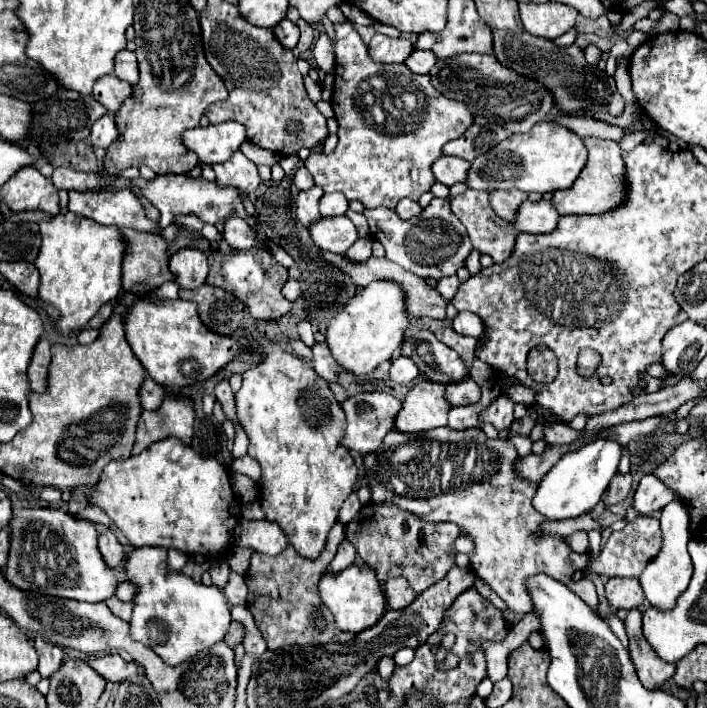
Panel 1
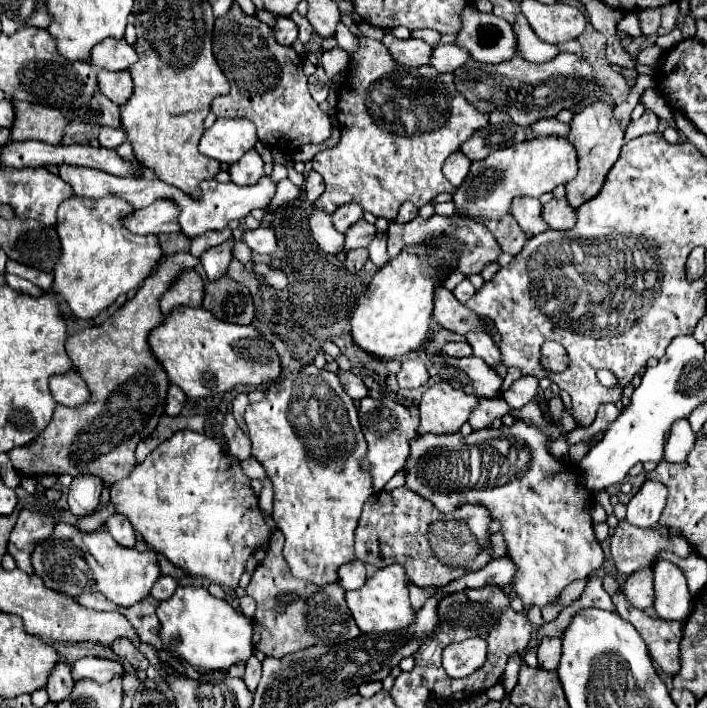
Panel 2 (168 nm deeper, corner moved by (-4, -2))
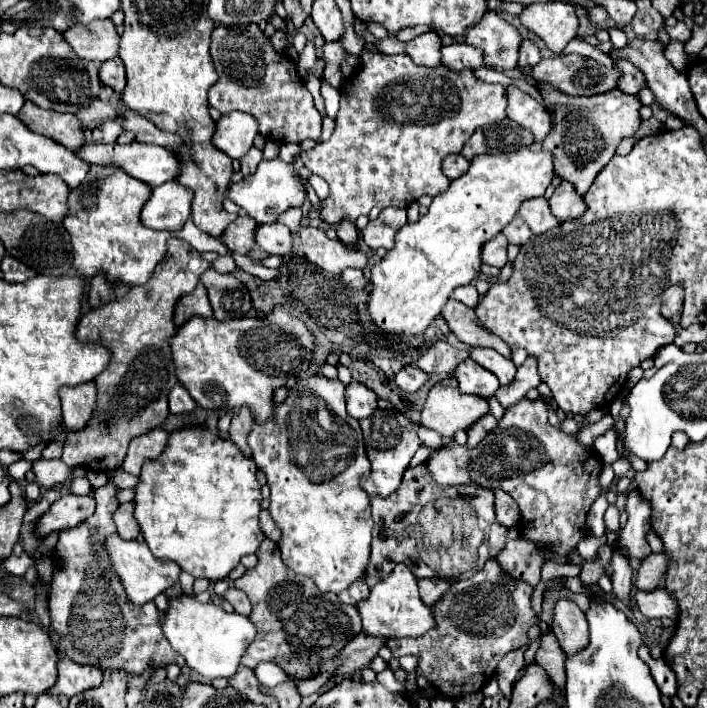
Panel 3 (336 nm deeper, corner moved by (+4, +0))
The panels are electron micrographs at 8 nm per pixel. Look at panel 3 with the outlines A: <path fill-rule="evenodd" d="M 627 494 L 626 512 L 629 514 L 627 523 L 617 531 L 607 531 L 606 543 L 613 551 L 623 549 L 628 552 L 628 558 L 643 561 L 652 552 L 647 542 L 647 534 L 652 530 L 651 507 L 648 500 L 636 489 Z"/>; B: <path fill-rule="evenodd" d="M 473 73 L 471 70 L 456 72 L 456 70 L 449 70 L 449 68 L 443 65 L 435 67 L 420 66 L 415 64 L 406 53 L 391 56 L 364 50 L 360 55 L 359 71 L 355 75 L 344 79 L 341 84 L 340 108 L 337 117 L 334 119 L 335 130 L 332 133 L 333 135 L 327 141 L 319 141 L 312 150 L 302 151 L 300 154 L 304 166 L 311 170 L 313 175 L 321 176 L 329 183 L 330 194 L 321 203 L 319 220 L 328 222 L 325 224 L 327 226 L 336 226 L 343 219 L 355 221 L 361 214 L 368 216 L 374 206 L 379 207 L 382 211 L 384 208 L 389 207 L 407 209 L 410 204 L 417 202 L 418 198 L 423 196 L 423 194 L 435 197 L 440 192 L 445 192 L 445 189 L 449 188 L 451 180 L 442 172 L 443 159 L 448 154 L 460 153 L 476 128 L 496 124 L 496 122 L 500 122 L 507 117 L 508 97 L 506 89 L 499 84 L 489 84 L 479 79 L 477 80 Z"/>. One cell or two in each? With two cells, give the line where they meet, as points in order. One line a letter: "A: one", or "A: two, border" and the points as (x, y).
A: one
B: one

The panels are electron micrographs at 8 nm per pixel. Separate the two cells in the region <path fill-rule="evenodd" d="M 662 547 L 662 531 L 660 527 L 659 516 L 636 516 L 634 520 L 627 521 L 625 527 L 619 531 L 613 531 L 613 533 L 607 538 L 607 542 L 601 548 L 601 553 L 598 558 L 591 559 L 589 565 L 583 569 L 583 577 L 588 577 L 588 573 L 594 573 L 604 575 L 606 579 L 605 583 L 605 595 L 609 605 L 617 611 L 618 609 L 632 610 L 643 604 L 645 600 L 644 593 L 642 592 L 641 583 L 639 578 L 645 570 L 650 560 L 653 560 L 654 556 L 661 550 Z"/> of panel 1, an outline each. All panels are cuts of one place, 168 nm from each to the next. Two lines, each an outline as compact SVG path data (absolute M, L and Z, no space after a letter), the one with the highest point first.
M636 516L634 520L627 521L625 527L613 533L607 538L607 542L601 548L598 558L591 559L589 565L583 569L583 577L588 573L604 575L606 578L640 578L650 560L661 550L662 531L659 516Z
M607 578L605 583L605 595L609 605L615 611L624 608L625 610L632 610L643 604L645 600L638 578Z

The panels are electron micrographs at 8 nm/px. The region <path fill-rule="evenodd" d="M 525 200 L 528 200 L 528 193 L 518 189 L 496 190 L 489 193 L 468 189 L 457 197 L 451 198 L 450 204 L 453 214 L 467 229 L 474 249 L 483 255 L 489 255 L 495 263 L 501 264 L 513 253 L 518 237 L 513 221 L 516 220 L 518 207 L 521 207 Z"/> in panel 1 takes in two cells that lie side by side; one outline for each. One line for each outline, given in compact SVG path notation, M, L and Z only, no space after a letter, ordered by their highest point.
M468 189L457 197L451 198L450 204L453 214L467 229L475 250L483 255L489 255L497 264L501 264L511 256L518 237L517 230L513 227L513 223L497 216L490 204L489 193Z
M518 189L496 190L489 192L489 199L497 216L513 223L516 220L518 207L521 207L522 202L528 200L528 193Z

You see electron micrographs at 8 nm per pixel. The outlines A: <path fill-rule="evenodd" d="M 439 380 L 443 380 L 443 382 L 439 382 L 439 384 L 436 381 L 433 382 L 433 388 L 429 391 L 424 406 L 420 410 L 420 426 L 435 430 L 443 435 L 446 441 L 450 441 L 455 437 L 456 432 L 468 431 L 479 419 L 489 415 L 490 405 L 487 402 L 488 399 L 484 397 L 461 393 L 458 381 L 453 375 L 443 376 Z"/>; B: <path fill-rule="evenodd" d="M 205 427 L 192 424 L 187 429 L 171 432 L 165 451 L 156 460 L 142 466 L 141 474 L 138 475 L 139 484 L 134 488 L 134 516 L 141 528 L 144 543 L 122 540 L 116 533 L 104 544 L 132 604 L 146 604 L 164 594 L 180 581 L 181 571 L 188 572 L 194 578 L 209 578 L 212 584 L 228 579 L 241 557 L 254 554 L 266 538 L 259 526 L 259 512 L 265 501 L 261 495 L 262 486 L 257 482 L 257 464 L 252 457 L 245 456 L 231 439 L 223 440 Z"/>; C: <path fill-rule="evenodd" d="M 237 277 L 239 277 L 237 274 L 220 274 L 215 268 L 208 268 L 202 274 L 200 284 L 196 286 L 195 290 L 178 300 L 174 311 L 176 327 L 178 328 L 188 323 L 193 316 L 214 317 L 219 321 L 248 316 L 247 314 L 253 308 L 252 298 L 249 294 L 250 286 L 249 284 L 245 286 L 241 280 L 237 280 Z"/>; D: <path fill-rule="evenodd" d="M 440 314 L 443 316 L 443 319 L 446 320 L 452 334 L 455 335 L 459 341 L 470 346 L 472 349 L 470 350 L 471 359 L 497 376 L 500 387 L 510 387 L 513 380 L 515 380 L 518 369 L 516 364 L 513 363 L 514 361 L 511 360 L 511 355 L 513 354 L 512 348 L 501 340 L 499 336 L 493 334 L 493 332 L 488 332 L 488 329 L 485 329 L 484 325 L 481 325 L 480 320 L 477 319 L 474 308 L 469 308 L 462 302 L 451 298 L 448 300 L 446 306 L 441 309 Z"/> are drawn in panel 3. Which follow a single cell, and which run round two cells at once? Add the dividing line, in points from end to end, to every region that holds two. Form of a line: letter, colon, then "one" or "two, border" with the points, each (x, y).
A: one
B: two, border (145, 542), (154, 555), (162, 559), (175, 561), (182, 570)
C: two, border (200, 283), (206, 289), (214, 316)
D: two, border (472, 349), (474, 347), (489, 347), (510, 359)

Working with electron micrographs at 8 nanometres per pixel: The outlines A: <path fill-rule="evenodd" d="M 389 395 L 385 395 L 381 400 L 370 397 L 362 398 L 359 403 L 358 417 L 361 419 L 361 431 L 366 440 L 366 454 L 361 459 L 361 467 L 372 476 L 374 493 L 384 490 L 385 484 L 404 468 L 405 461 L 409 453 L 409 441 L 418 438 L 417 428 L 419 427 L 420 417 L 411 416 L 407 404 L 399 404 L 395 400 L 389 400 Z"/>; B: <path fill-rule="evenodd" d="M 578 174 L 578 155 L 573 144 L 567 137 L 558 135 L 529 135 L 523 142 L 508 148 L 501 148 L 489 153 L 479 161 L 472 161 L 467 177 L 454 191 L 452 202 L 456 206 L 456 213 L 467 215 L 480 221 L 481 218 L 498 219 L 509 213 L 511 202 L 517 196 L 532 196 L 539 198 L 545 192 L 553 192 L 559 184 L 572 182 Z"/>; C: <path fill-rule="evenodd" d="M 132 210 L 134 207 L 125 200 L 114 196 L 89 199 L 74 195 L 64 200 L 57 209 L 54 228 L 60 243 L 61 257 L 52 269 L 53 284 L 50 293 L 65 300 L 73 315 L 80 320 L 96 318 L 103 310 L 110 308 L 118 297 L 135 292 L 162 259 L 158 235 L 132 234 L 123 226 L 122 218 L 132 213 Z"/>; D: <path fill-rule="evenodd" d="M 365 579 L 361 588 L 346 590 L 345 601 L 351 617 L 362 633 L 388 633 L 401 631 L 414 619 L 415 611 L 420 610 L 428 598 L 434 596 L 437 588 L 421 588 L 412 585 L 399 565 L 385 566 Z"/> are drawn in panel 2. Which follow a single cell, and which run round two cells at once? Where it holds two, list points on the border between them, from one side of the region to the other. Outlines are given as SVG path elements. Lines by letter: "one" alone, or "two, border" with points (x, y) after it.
A: one
B: one
C: one
D: two, border (410, 583), (407, 586), (408, 601), (414, 611)

